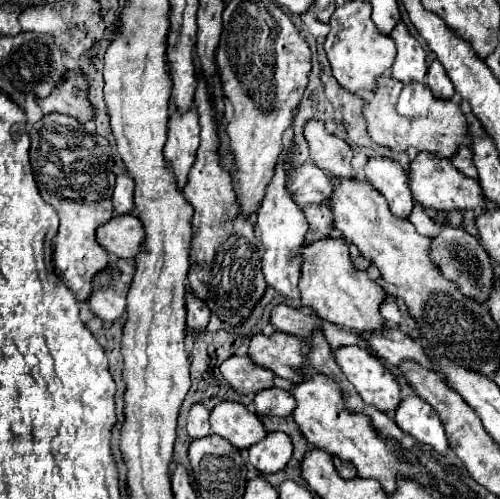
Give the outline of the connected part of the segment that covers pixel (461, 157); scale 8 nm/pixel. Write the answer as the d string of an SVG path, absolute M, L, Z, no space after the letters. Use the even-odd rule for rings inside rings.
M460 145L456 149L456 153L450 157L450 163L456 165L456 169L460 173L464 173L466 177L476 179L476 167L472 165L472 153L468 153L468 147L466 145Z

